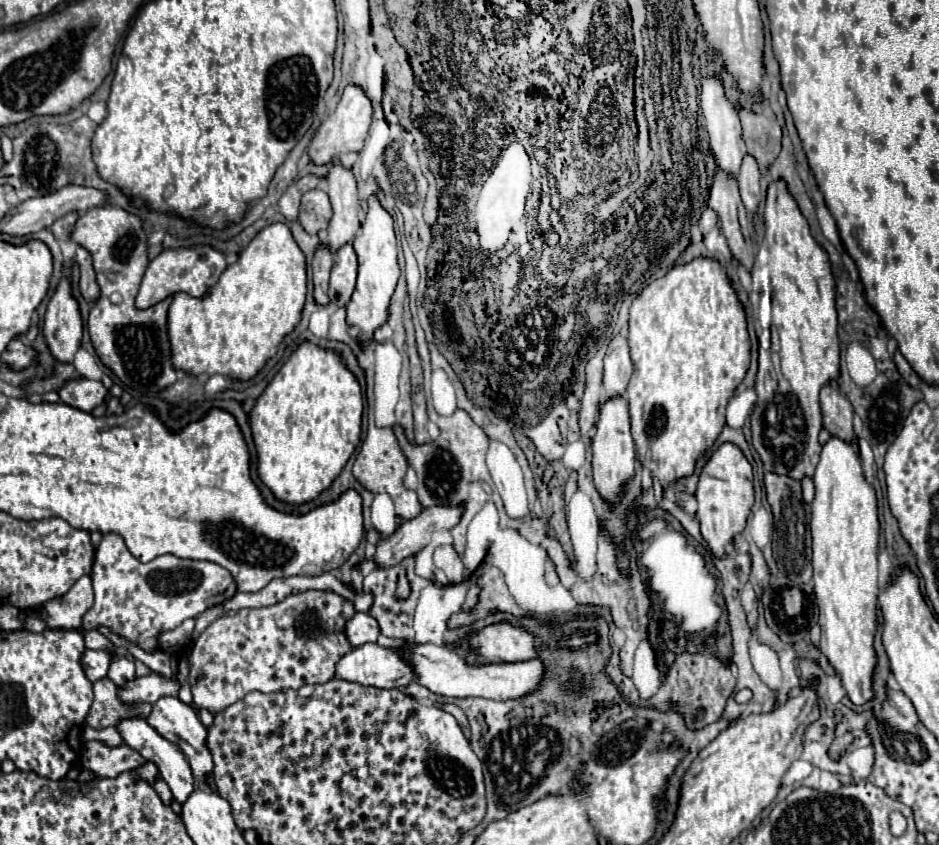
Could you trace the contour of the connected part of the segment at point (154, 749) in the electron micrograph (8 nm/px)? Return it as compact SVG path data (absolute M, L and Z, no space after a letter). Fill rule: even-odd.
M133 718L133 720L121 720L117 724L123 740L127 746L131 746L133 750L137 750L145 760L153 760L153 764L157 764L163 780L169 784L173 796L179 800L179 802L185 802L187 796L193 792L195 784L193 784L193 772L189 768L189 762L185 760L185 754L181 752L181 748L177 748L177 744L165 740L163 736L159 736L145 720L139 720L139 718Z

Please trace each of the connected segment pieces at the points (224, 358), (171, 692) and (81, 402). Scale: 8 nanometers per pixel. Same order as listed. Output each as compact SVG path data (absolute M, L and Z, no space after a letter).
M279 222L263 228L239 254L239 260L227 266L217 284L203 298L191 298L183 292L173 296L167 316L173 368L183 370L191 376L227 374L233 380L251 380L267 364L267 360L277 354L281 340L291 334L299 324L301 310L305 304L305 292L305 256L295 244L289 228Z
M149 674L127 682L125 688L119 688L119 698L127 704L149 702L155 704L163 696L178 697L181 682L177 678L163 678L159 674Z
M87 378L71 380L59 390L61 402L83 412L91 412L95 406L99 406L105 400L105 396L107 396L107 388L101 382Z

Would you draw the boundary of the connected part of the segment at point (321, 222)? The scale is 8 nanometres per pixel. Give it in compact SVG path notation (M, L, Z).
M309 190L301 200L299 222L309 234L319 234L329 226L331 220L331 202L325 190Z

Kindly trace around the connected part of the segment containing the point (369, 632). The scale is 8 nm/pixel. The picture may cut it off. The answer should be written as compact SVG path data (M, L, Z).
M355 612L345 622L345 636L347 636L349 644L353 644L353 646L363 646L367 642L377 642L377 636L379 636L377 620L373 620L371 614Z

